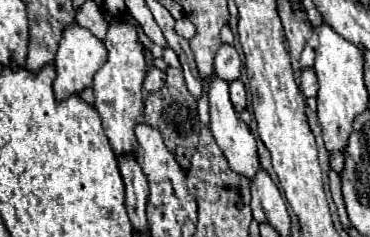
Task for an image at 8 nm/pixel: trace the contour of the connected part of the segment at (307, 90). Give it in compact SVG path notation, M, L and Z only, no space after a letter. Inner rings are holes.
M314 69L302 71L300 89L302 89L302 93L304 93L306 97L316 97L316 93L318 93L318 81L316 81L316 75L314 75Z

